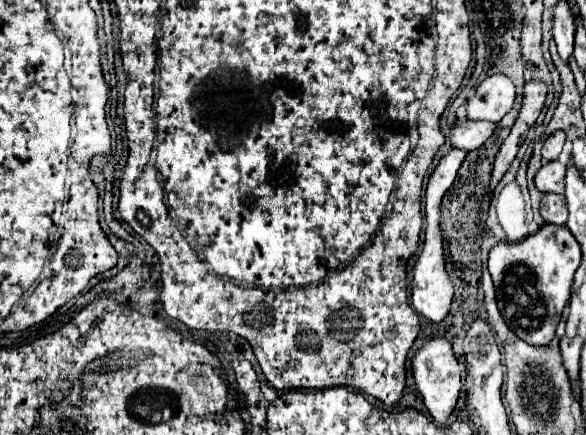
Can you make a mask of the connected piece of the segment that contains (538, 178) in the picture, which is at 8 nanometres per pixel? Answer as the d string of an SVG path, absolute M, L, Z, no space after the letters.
M561 161L545 163L535 175L535 187L541 193L563 193L565 189L565 165Z

